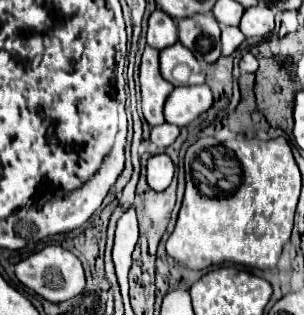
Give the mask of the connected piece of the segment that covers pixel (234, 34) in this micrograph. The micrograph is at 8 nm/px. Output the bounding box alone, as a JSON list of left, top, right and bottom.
[221,26,245,54]

